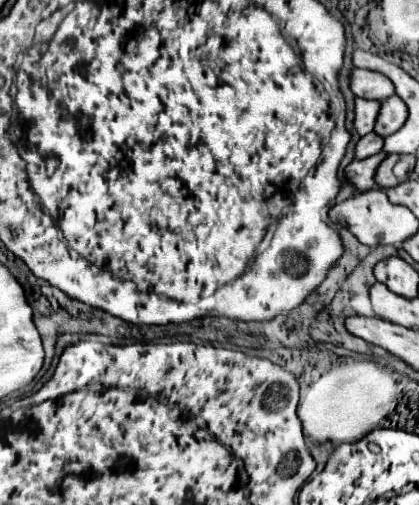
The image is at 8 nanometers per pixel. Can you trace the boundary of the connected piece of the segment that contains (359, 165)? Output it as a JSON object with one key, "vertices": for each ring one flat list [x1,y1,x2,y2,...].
{"vertices":[[380,151,368,159,362,159,362,161,352,161,348,167,346,167,346,177,350,183,354,183,360,191,368,191,376,185,374,177,376,177,376,169,378,165,388,157,388,153]]}

